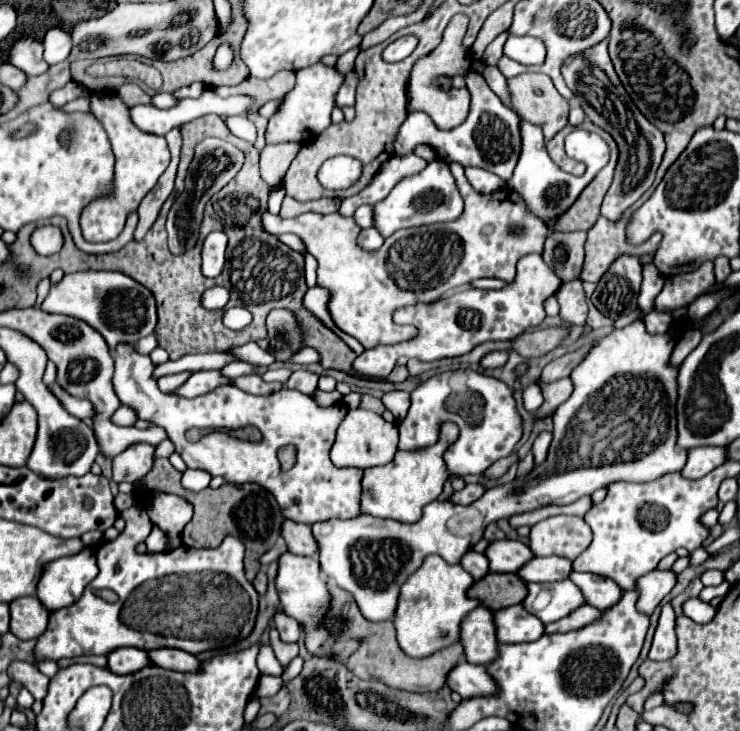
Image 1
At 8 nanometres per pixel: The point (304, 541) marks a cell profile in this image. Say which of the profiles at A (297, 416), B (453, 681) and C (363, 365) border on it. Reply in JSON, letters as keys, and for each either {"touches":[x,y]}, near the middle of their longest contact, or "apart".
{"A":{"touches":[298,522]},"B":"apart","C":"apart"}

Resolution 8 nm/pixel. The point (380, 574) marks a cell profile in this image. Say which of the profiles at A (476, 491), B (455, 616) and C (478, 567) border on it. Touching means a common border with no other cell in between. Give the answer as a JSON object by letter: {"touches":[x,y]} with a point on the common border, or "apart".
{"A":{"touches":[455,503]},"B":{"touches":[413,572]},"C":{"touches":[464,555]}}

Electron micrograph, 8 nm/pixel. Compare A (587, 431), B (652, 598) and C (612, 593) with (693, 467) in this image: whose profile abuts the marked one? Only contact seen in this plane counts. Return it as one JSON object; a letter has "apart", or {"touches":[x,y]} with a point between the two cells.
{"A":{"touches":[685,462]},"B":"apart","C":"apart"}

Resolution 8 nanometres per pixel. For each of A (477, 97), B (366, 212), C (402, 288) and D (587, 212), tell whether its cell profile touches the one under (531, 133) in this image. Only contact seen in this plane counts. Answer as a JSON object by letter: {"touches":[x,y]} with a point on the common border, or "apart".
{"A":{"touches":[520,151]},"B":"apart","C":{"touches":[528,209]},"D":{"touches":[570,205]}}

